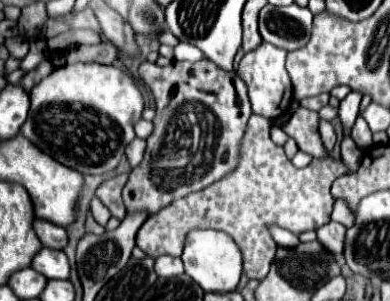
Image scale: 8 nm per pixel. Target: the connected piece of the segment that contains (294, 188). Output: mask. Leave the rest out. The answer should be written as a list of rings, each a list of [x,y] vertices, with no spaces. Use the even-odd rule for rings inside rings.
[[[253,114],[241,142],[239,166],[227,178],[209,184],[203,190],[191,192],[157,214],[149,216],[137,232],[137,246],[151,258],[163,254],[181,256],[183,240],[191,228],[213,228],[229,234],[243,254],[243,270],[249,278],[263,280],[273,262],[277,244],[267,232],[267,224],[279,224],[281,228],[301,234],[305,230],[317,230],[329,220],[333,210],[331,184],[347,172],[341,160],[313,160],[309,166],[297,170],[285,156],[283,148],[269,138],[271,122]]]

